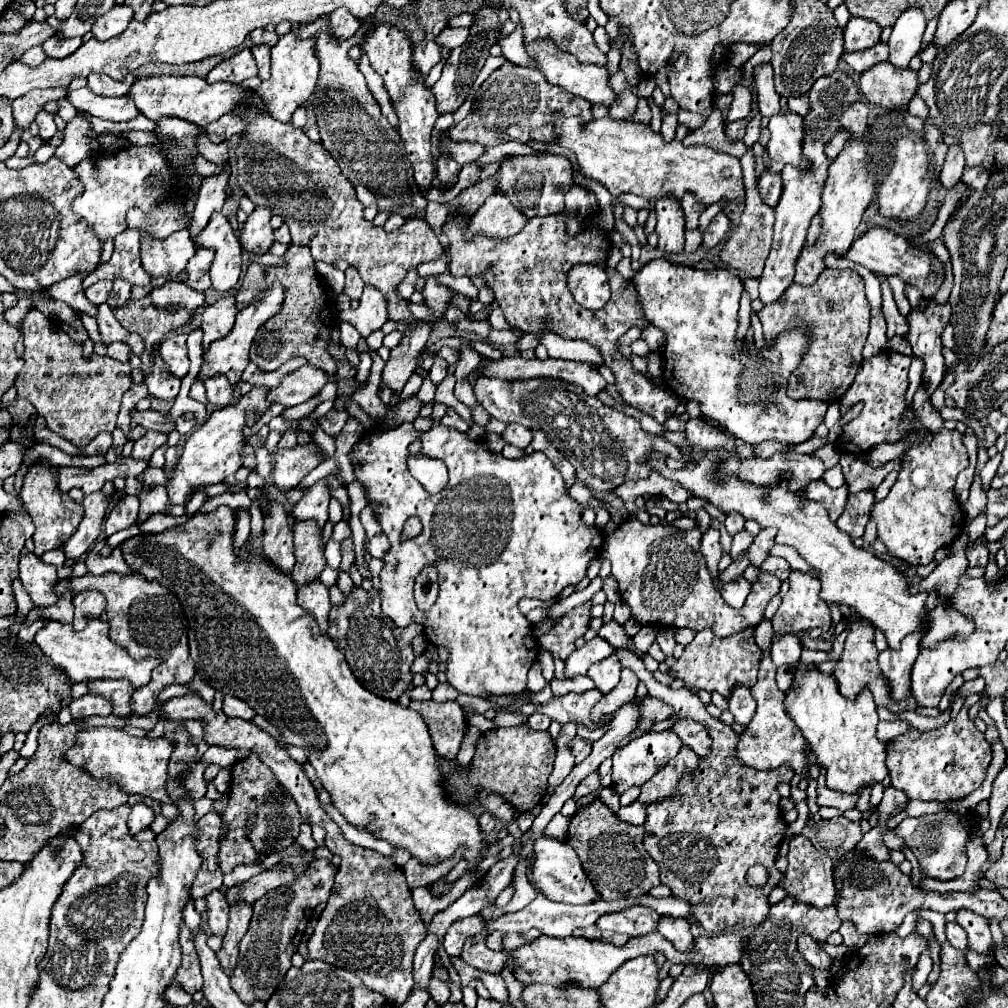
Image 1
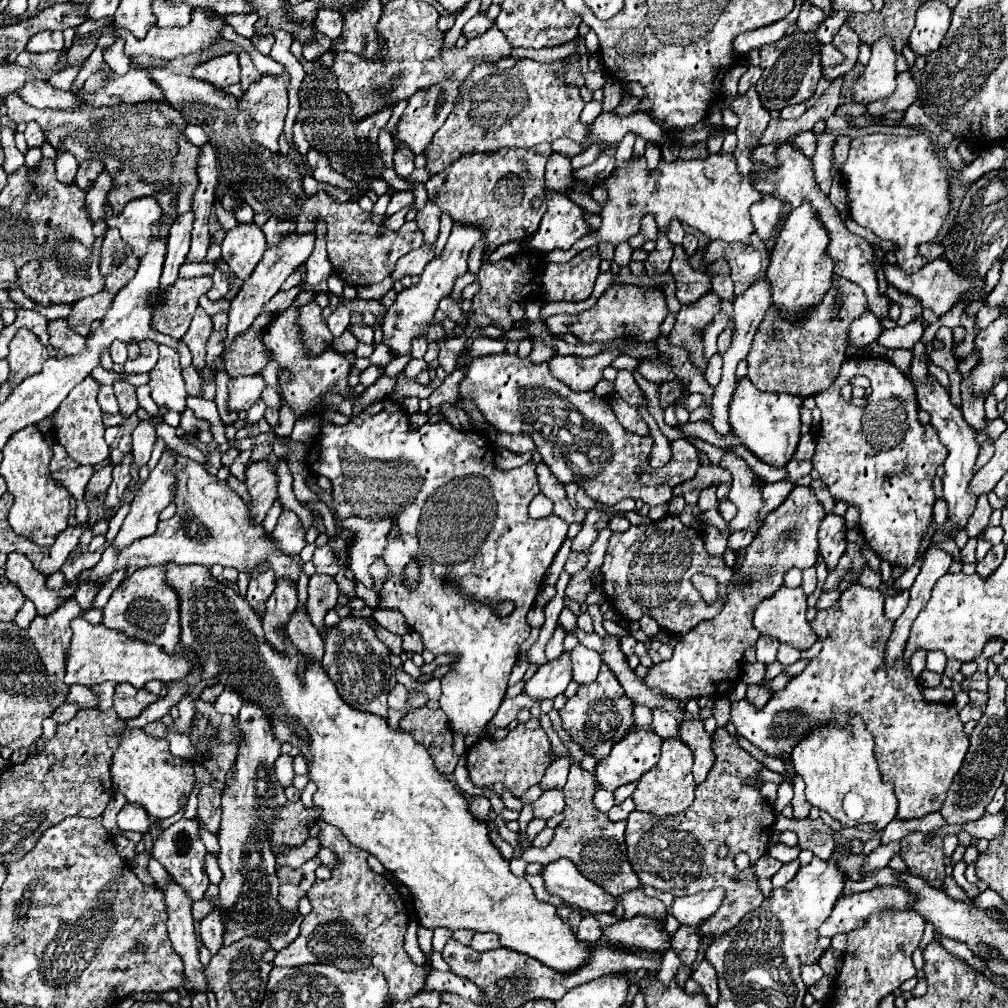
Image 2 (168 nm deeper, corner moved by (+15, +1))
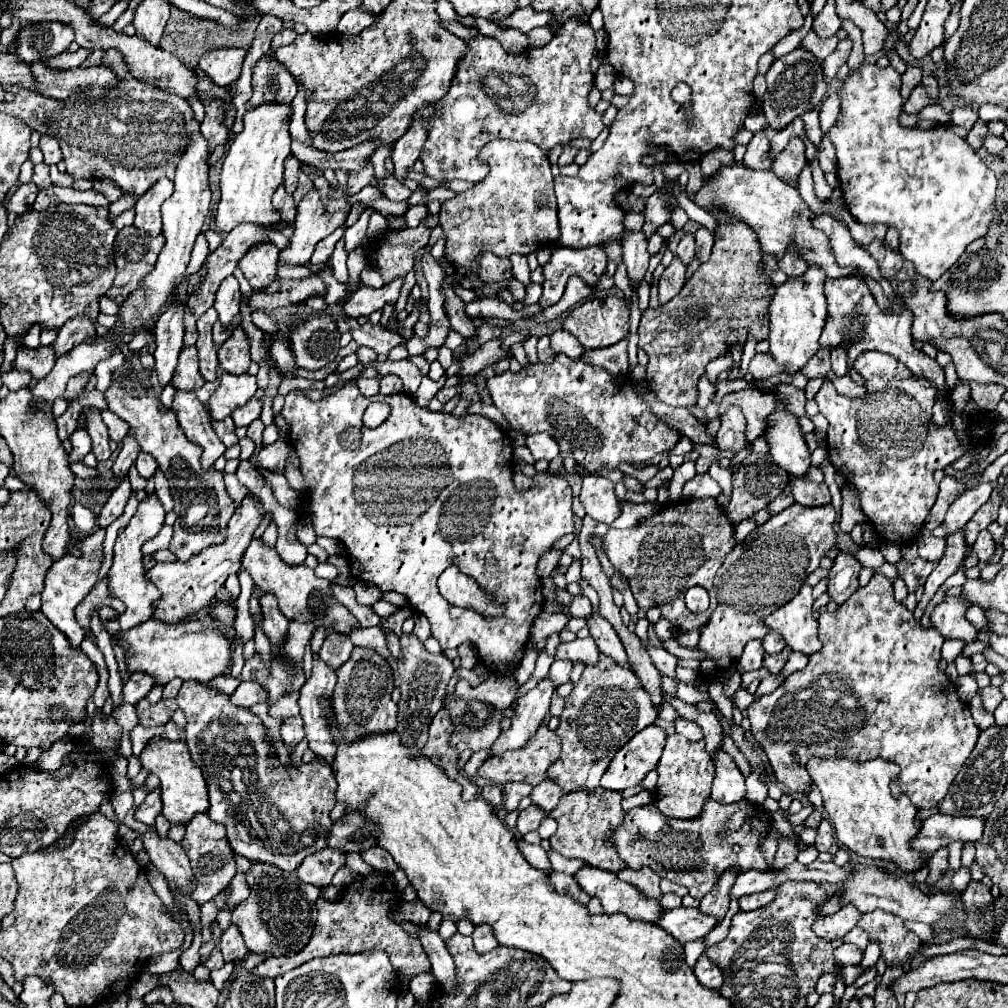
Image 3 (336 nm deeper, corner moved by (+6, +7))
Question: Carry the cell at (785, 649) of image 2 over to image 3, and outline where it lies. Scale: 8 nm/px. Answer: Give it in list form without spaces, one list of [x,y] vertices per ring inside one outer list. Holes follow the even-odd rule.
[[[784,648],[782,652],[778,652],[778,654],[764,654],[764,662],[762,662],[762,666],[766,666],[772,674],[778,674],[782,668],[784,668],[784,664],[788,662],[788,656],[790,656],[790,652],[792,652],[792,648]]]

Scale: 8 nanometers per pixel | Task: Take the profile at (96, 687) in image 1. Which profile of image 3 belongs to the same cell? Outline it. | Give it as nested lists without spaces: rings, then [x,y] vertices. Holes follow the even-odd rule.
[[[142,698],[136,704],[136,714],[142,726],[156,726],[156,724],[166,724],[176,708],[178,704],[174,698],[162,698],[156,704],[150,704],[146,698]]]

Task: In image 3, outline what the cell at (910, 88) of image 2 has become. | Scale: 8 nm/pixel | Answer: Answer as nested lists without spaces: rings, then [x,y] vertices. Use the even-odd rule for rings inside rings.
[[[918,84],[918,86],[910,92],[910,98],[908,98],[908,102],[906,102],[906,112],[908,112],[908,114],[918,114],[920,108],[924,108],[924,106],[928,106],[928,104],[932,104],[932,100],[928,98],[924,86]]]

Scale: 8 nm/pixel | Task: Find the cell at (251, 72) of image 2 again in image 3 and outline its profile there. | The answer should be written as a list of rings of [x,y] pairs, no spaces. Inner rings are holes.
[[[260,58],[256,66],[252,68],[252,98],[250,104],[258,106],[264,100],[280,100],[284,104],[290,104],[296,96],[296,82],[282,64],[278,64],[274,58]]]

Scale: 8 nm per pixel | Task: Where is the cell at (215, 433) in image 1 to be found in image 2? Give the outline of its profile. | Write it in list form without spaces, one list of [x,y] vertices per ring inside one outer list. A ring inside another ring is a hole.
[[[163,452],[163,458],[159,460],[159,464],[155,466],[155,470],[151,472],[151,476],[141,484],[141,488],[135,492],[135,498],[131,502],[131,510],[113,542],[113,546],[117,550],[123,550],[125,546],[129,546],[131,542],[139,540],[139,538],[145,538],[145,536],[151,536],[155,530],[157,530],[157,522],[159,522],[159,514],[165,506],[169,506],[173,502],[173,490],[175,490],[175,476],[167,470],[171,470],[175,464],[175,454],[171,452]]]

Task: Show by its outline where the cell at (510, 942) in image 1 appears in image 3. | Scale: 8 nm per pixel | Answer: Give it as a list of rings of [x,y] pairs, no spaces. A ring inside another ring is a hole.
[[[482,924],[482,926],[476,926],[474,934],[472,934],[472,940],[474,940],[474,948],[484,954],[484,952],[490,952],[498,946],[498,940],[494,938],[494,932],[490,930],[488,924]]]

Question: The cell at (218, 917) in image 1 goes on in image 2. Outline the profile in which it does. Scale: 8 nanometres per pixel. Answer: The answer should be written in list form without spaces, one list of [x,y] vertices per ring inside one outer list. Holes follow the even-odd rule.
[[[215,908],[207,918],[203,918],[199,922],[199,936],[203,940],[203,944],[209,948],[209,952],[215,956],[219,952],[219,948],[223,946],[221,938],[223,938],[223,932],[225,932],[225,926],[221,922],[221,914],[219,910]]]

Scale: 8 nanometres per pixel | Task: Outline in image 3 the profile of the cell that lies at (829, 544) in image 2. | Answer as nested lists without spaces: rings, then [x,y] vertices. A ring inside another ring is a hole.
[[[838,552],[834,558],[834,566],[830,570],[828,594],[836,604],[842,604],[850,598],[850,594],[858,588],[858,572],[862,564],[850,552]]]

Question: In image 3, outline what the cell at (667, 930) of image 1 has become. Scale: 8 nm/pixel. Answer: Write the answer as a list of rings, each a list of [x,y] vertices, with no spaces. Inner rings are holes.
[[[626,868],[626,870],[618,872],[616,876],[620,880],[624,880],[624,882],[636,886],[648,898],[656,898],[658,900],[662,896],[662,890],[658,886],[660,878],[654,872],[650,872],[650,868],[642,868],[642,870],[630,870],[630,868]]]

